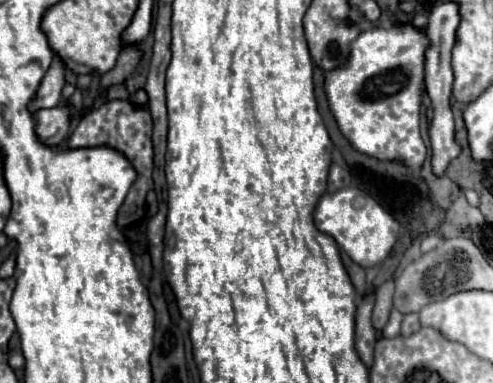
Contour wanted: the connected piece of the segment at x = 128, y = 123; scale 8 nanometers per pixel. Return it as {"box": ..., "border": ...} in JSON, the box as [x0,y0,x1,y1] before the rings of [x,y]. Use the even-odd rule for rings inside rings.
{"box":[69,101,153,227],"border":[[[107,101],[99,109],[87,113],[79,125],[71,133],[69,147],[99,147],[99,145],[109,145],[125,153],[125,157],[131,161],[131,165],[137,171],[137,181],[131,185],[123,207],[119,209],[117,223],[119,227],[127,227],[133,219],[141,219],[145,211],[145,197],[153,189],[153,143],[151,143],[151,133],[153,133],[153,119],[149,115],[149,109],[137,107],[133,101]]]}

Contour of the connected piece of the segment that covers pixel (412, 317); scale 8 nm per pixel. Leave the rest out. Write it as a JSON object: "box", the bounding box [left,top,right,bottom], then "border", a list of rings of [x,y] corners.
{"box":[401,313,421,335],"border":[[[409,313],[409,315],[405,315],[403,325],[401,325],[401,333],[403,333],[403,335],[411,335],[411,333],[415,333],[415,331],[419,331],[419,329],[421,329],[419,315],[417,315],[417,313]]]}

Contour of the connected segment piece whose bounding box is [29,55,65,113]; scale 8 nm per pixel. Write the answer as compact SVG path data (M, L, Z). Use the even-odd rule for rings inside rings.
M55 55L49 71L45 73L45 77L41 81L41 87L39 87L37 95L35 95L35 99L29 105L29 109L35 113L37 109L59 105L61 103L63 85L65 85L65 67L63 67L59 55Z

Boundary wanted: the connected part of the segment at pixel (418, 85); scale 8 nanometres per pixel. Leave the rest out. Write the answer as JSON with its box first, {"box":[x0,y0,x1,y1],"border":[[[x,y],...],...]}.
{"box":[325,23,427,171],"border":[[[413,23],[369,27],[351,43],[349,63],[327,73],[325,89],[331,113],[357,151],[383,161],[403,159],[413,171],[421,169],[427,157],[427,147],[419,133],[427,49],[427,31],[417,29]]]}

